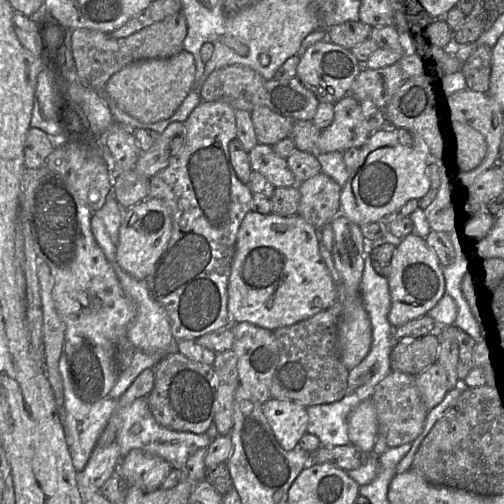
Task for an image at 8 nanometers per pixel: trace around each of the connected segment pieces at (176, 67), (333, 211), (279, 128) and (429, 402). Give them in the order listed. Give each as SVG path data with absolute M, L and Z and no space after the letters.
M185 50L170 58L132 62L112 75L104 93L128 115L142 123L155 123L171 117L194 88L196 65L194 56Z
M324 172L297 186L301 195L298 214L315 229L329 225L341 214L341 187Z
M258 106L250 113L258 142L270 146L291 136L296 123L295 119L280 115L265 106Z
M438 362L415 376L415 384L427 412L437 406L448 391L446 372Z

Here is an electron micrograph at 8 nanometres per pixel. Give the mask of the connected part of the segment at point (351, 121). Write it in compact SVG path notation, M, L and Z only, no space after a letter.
M349 93L334 104L334 119L321 131L313 154L361 148L370 135L360 102Z

